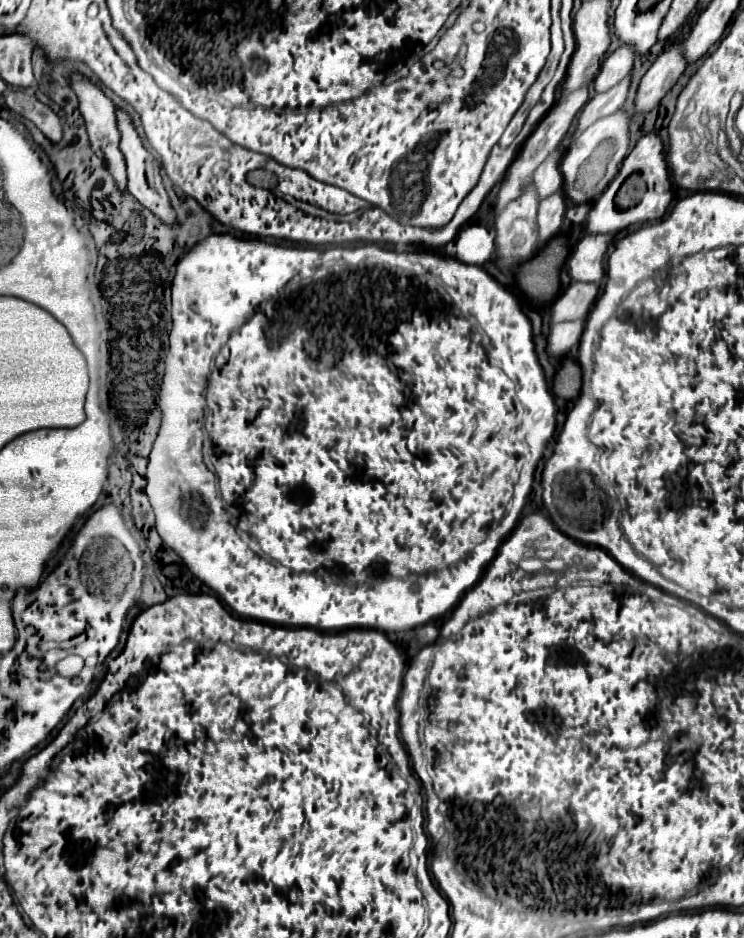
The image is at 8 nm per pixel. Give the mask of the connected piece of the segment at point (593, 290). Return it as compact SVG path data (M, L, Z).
M570 284L564 294L552 304L550 318L552 322L562 320L576 320L586 318L592 310L592 304L596 302L600 292L600 284Z

